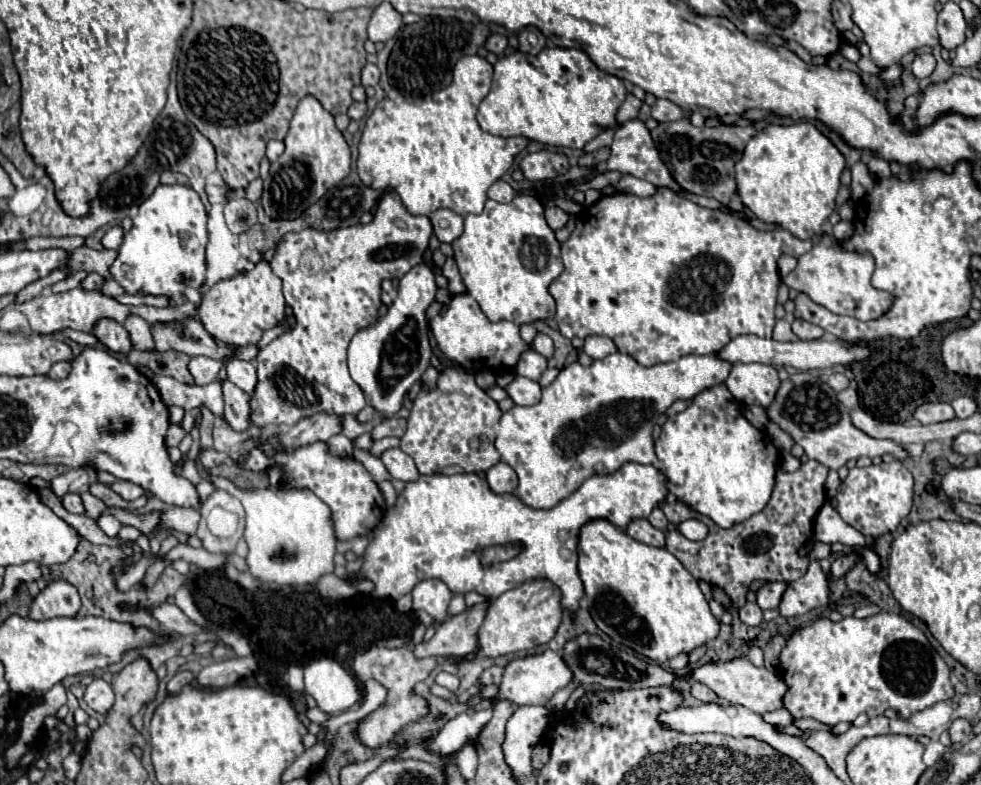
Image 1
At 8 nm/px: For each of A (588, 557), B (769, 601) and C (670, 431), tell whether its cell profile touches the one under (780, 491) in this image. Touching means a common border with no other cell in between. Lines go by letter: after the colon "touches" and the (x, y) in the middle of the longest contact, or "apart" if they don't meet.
A: touches (681, 563)
B: touches (777, 581)
C: touches (734, 524)

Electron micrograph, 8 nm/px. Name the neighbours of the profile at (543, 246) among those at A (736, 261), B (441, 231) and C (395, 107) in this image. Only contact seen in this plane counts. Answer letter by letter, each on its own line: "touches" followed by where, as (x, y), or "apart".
A: touches (553, 280)
B: touches (462, 232)
C: touches (477, 213)

